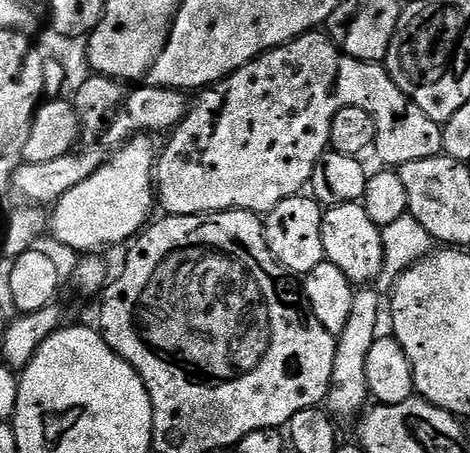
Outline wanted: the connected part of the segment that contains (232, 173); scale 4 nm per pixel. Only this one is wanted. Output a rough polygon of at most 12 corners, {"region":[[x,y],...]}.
{"region":[[320,30],[203,89],[167,137],[169,216],[267,214],[346,106],[399,166],[443,127]]}

